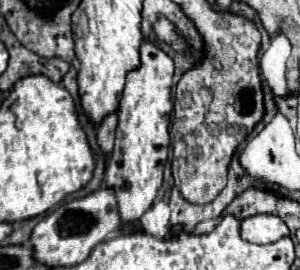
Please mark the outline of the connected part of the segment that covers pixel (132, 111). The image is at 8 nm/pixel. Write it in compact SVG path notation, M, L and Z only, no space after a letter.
M143 40L139 48L139 68L127 74L123 98L119 104L117 140L111 152L105 186L115 190L119 214L123 222L137 222L147 212L163 182L163 166L169 148L169 122L171 122L171 86L173 86L173 58L157 44Z

